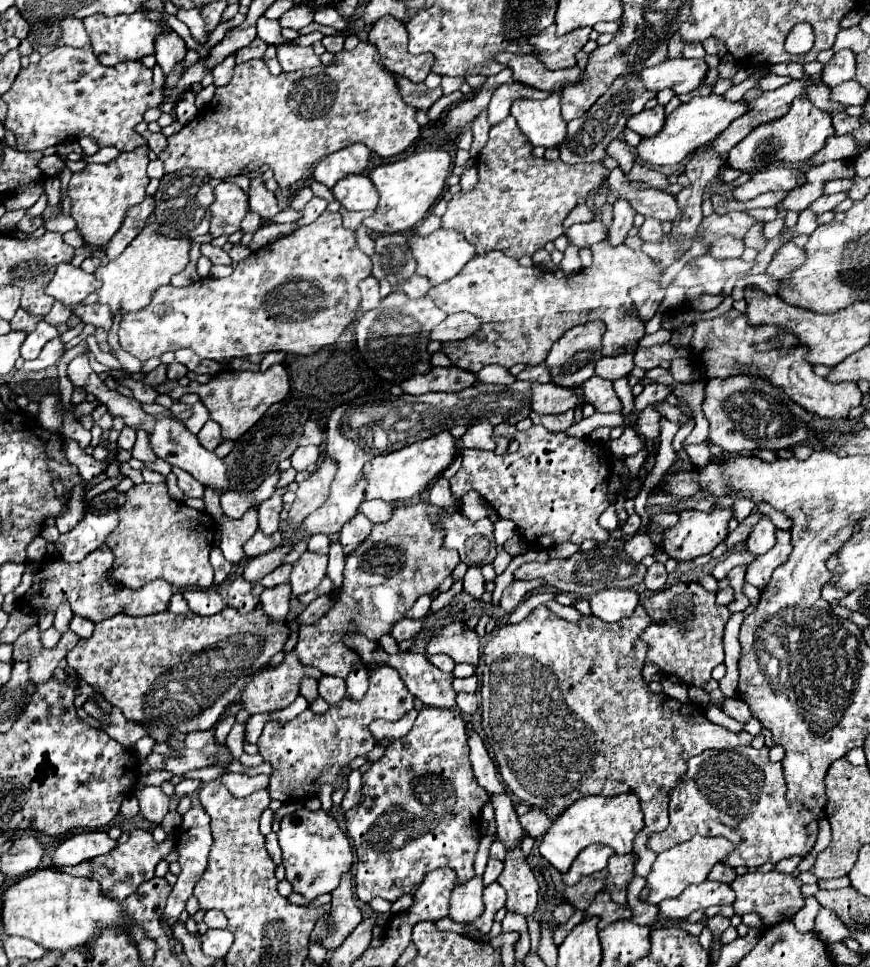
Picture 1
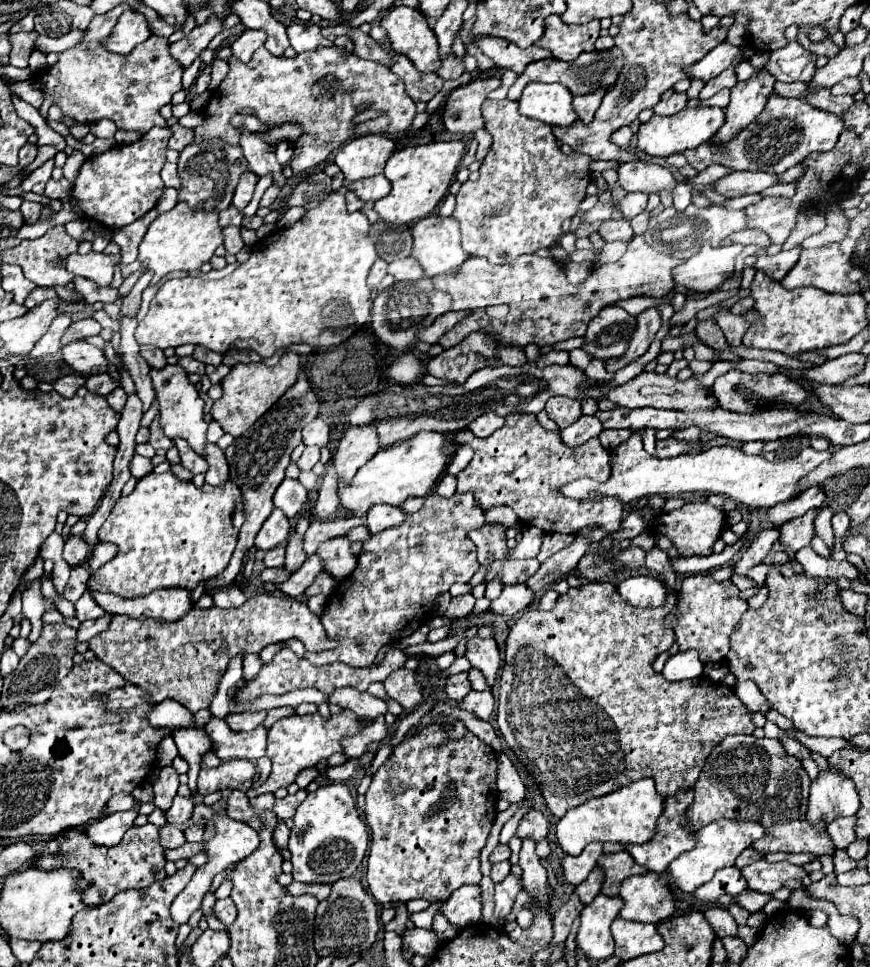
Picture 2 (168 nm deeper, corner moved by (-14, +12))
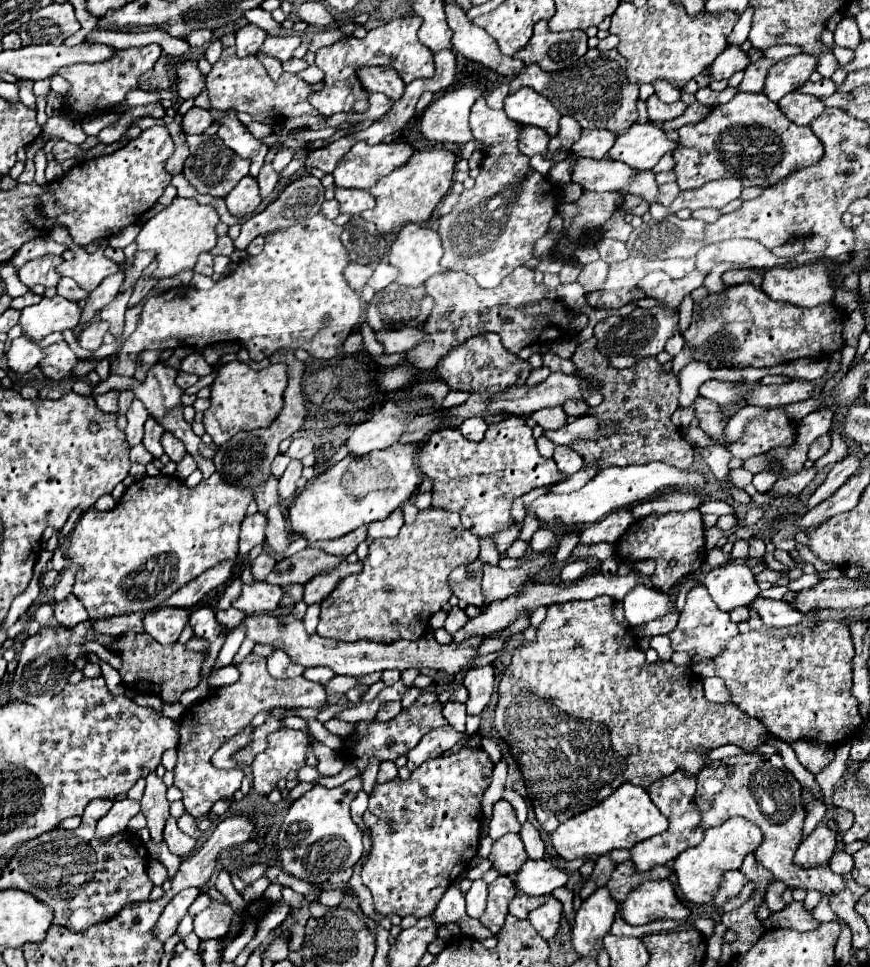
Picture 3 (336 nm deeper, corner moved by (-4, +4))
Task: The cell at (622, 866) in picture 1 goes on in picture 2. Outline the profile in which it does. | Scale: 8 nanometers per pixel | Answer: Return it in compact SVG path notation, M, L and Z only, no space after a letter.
M691 789L687 793L677 793L675 797L669 797L665 803L665 811L659 817L657 833L651 841L635 845L627 843L625 851L647 871L663 873L673 859L677 859L681 853L693 849L693 833L687 833L683 829L683 813L687 805L691 803Z

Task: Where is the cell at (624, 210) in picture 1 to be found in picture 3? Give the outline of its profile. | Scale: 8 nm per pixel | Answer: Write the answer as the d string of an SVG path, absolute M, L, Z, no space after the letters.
M601 259L595 261L595 263L589 263L581 269L577 283L585 289L585 293L601 289L601 283L605 283L605 279L607 279L607 269L609 269L607 263L601 261Z

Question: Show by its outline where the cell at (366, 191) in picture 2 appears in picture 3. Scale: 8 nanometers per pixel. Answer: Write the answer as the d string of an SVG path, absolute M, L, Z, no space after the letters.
M335 189L335 199L339 201L339 211L347 215L359 215L375 207L373 195L361 189Z

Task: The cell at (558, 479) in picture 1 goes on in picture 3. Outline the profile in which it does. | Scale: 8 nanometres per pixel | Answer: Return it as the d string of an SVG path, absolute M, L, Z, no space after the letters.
M519 417L491 425L481 443L467 441L459 429L439 429L427 437L419 457L421 473L433 481L433 507L459 513L465 529L477 537L509 527L511 505L517 497L563 479L555 461L539 455L531 427Z

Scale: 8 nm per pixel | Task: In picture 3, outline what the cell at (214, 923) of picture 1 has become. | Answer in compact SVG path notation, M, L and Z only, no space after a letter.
M211 903L205 911L195 917L195 933L201 941L205 939L221 939L229 925L235 911L227 903Z

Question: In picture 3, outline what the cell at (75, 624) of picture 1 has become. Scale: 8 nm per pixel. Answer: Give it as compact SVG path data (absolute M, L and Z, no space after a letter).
M67 595L65 599L57 601L53 605L53 611L55 611L55 619L61 625L77 625L77 623L89 619L89 615L85 613L85 607L81 605L81 601L77 601L77 597L73 597L73 595Z

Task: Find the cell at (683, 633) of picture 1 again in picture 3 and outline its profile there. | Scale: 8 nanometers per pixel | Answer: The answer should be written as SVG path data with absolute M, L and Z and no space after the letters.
M697 585L687 593L687 601L681 611L681 619L679 619L677 627L669 633L669 639L671 639L673 651L697 651L697 657L693 661L705 661L705 659L717 657L717 653L721 653L721 649L725 647L725 641L733 639L737 633L739 633L737 623L733 623L729 619L729 613L721 611L715 605L715 601L711 599L705 585Z

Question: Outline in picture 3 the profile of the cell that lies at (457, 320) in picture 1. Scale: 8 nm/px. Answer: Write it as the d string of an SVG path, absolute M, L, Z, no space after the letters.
M399 329L399 331L379 331L375 333L377 341L383 345L385 349L385 355L391 355L391 353L403 353L403 351L409 351L413 349L421 339L423 339L423 333L417 331L417 329Z

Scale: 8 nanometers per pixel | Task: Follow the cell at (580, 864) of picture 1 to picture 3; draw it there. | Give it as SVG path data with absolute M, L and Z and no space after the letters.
M527 859L515 873L513 885L519 893L537 897L537 895L551 895L557 887L563 887L567 879L569 879L567 873L549 865L547 861Z

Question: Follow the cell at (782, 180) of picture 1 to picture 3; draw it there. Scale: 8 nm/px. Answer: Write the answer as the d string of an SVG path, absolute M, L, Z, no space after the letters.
M717 179L717 181L709 181L697 189L689 189L689 191L681 191L677 195L677 199L669 205L669 215L675 215L681 209L703 209L703 207L711 207L711 209L721 209L725 207L729 201L737 199L743 191L741 181L737 179Z

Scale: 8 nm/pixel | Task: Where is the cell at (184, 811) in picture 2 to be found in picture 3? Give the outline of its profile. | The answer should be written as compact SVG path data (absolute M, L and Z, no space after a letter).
M169 819L167 821L167 825L165 825L165 843L167 843L167 847L169 847L169 851L173 853L173 855L177 855L177 857L181 857L181 859L185 859L185 857L189 857L189 853L193 851L193 847L195 847L195 839L191 839L191 837L187 837L179 827L177 827L177 819Z

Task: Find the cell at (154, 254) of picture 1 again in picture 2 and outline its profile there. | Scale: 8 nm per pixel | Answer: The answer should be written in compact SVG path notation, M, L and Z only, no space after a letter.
M177 203L171 211L161 213L151 223L151 227L147 229L147 235L143 237L143 241L139 245L137 261L121 267L123 277L129 277L131 273L139 271L143 263L147 263L145 271L153 271L151 285L157 285L167 273L181 271L181 269L185 269L185 271L199 269L205 261L209 261L213 257L215 249L223 243L221 227L217 221L219 221L217 213L203 213L203 209L197 209L197 213L195 213L195 211L187 209L187 205Z

